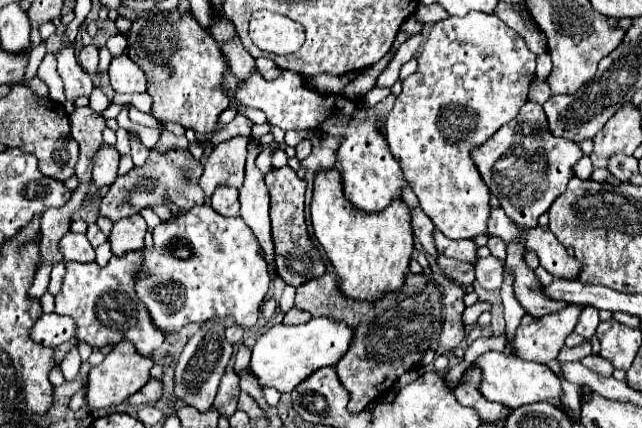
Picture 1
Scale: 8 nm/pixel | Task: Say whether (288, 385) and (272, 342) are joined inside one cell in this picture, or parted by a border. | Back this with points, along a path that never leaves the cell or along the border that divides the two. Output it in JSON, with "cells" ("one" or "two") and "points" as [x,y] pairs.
{"cells":"one","points":[[284,361]]}

